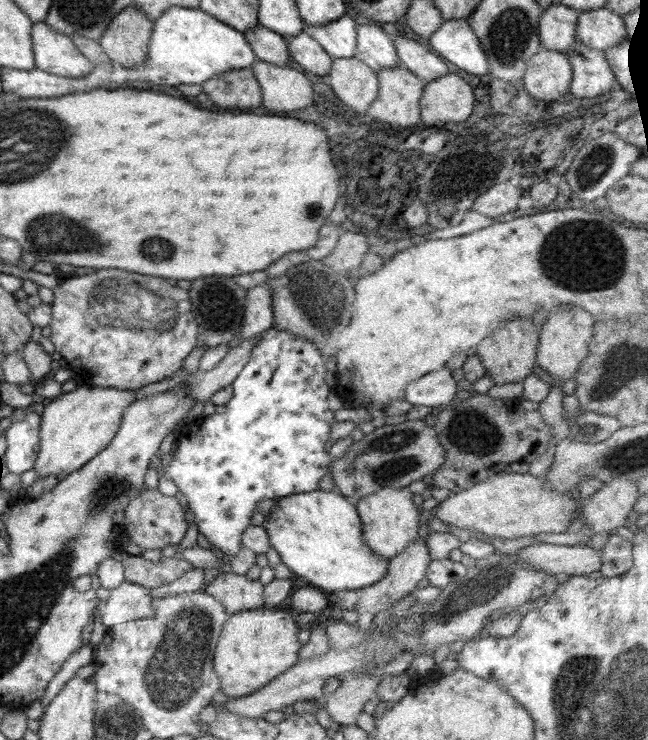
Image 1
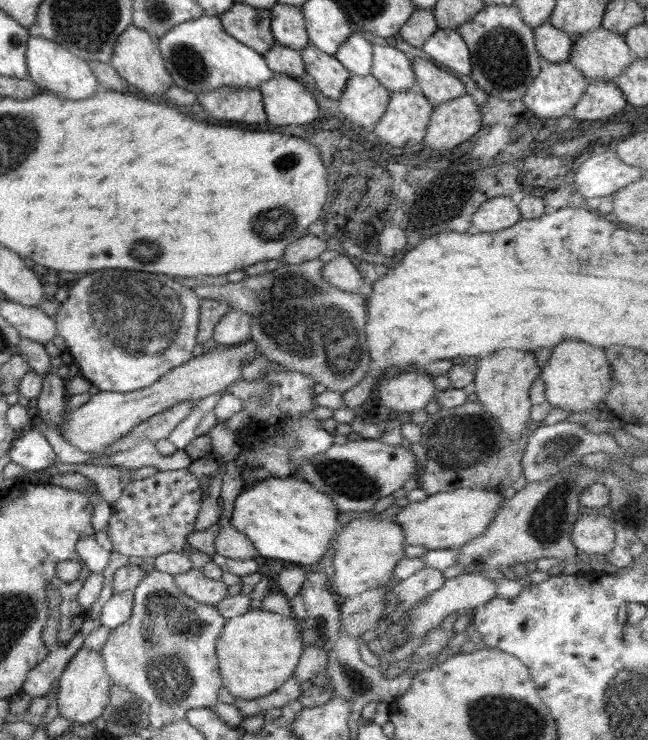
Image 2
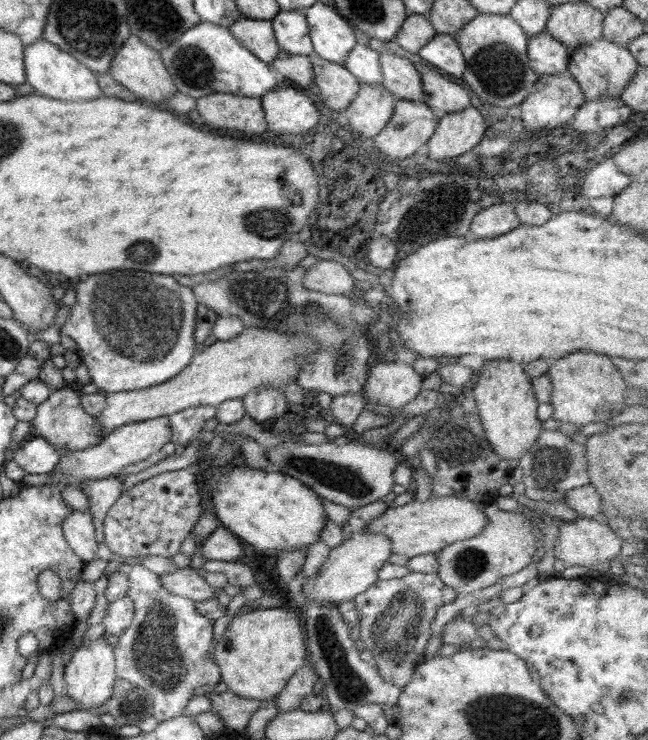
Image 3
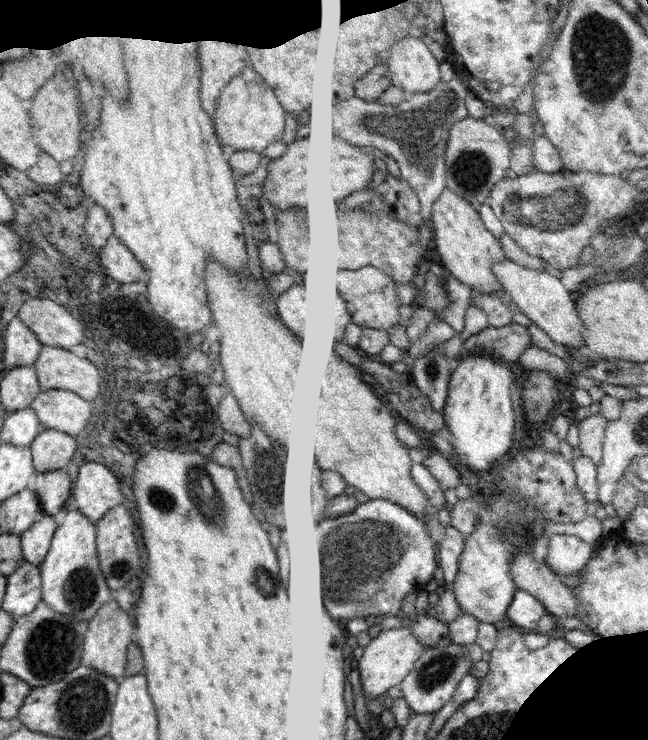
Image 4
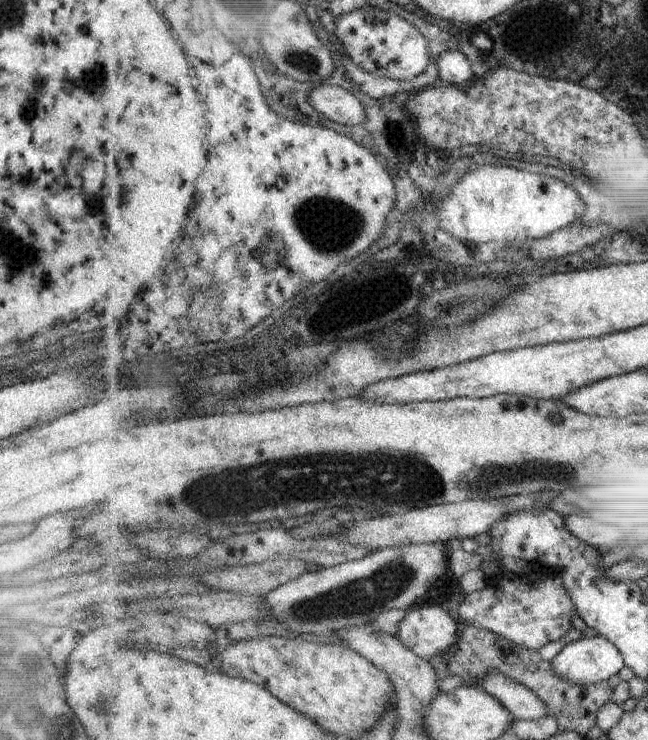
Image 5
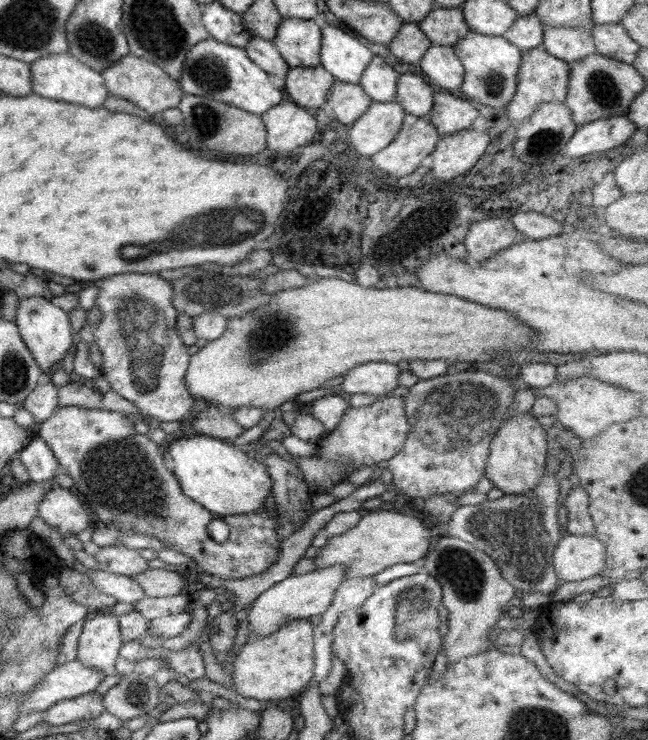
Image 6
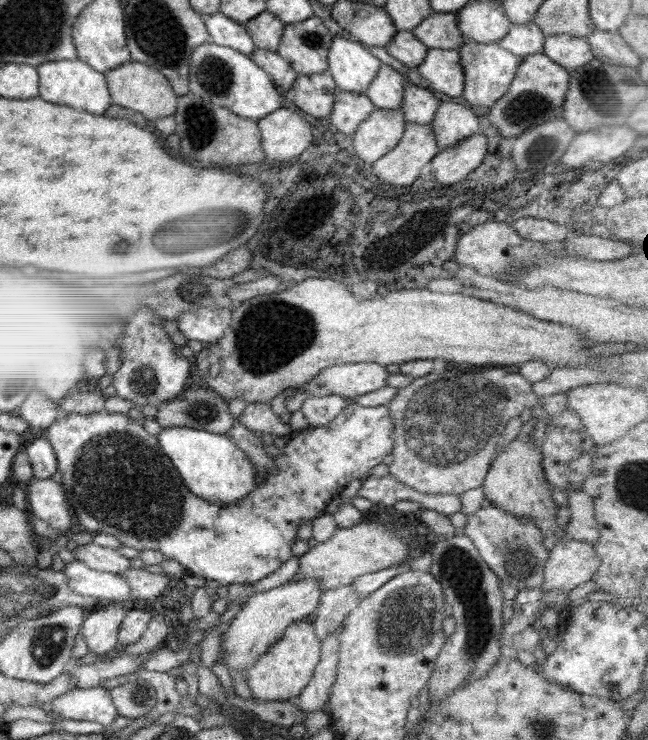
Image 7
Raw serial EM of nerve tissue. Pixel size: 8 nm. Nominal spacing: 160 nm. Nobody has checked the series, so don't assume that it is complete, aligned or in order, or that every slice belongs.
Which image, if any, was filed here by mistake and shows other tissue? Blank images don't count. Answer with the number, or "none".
5

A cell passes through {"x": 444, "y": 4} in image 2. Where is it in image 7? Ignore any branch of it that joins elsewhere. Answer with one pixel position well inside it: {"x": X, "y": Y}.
{"x": 438, "y": 31}

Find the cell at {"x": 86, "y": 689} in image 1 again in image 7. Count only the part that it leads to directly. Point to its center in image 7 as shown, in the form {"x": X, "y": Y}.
{"x": 100, "y": 628}

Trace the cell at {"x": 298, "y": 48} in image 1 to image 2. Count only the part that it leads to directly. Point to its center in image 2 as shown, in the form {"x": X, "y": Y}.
{"x": 331, "y": 77}

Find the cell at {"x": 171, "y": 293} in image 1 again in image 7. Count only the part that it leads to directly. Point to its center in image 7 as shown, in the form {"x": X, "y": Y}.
{"x": 150, "y": 372}

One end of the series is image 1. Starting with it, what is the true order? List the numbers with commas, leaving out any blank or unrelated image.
1, 2, 3, 4, 6, 7

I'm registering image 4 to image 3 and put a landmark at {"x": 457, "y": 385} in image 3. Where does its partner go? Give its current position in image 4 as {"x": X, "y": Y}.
{"x": 280, "y": 240}

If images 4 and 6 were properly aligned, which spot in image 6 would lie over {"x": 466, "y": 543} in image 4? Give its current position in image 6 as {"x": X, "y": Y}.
{"x": 118, "y": 428}

